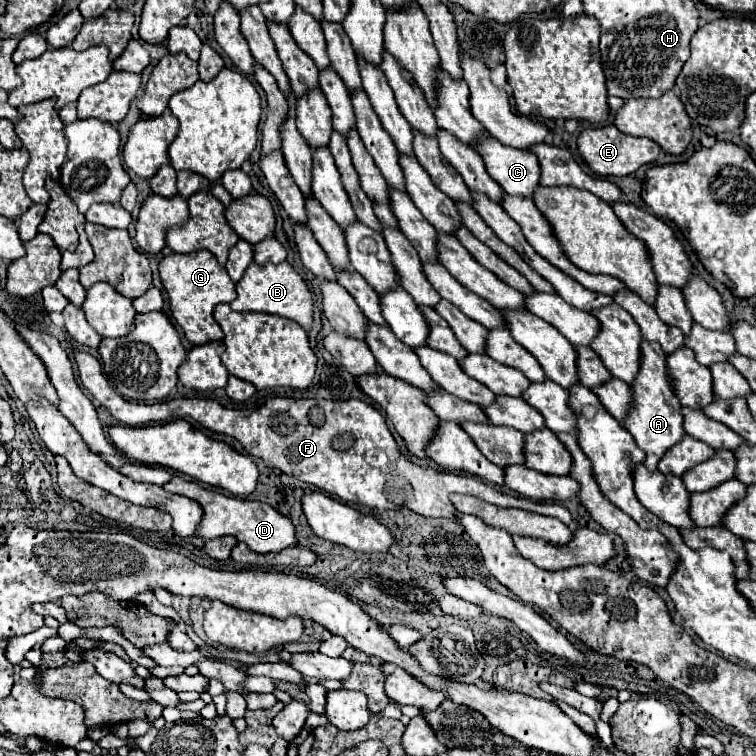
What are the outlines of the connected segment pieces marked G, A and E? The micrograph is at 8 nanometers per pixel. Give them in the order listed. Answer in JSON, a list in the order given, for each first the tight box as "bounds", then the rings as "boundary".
[{"bounds":[160,251,236,345],"boundary":[[[196,251],[186,255],[166,255],[160,261],[162,285],[170,297],[170,311],[176,323],[184,329],[184,335],[194,345],[204,345],[210,341],[222,341],[222,329],[212,317],[218,303],[230,303],[236,297],[234,281],[228,277],[226,269],[214,259],[210,251]]]},{"bounds":[624,341,686,471],"boundary":[[[652,341],[640,343],[640,369],[630,387],[632,387],[632,405],[628,409],[624,427],[632,433],[638,447],[644,449],[646,453],[644,465],[650,471],[656,471],[656,465],[662,459],[662,455],[686,435],[682,427],[682,413],[680,413],[682,407],[672,391],[672,383],[666,369],[666,353],[658,343]]]},{"bounds":[578,125,660,177],"boundary":[[[614,125],[608,127],[590,127],[578,135],[578,151],[588,163],[588,167],[598,175],[612,175],[612,177],[626,177],[638,171],[642,165],[654,163],[660,155],[660,147],[652,139],[630,137],[618,131]]]}]

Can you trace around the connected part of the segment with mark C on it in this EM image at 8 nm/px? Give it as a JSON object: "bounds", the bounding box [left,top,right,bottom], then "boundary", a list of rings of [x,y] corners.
{"bounds":[474,137,540,197],"boundary":[[[478,137],[474,149],[482,155],[490,177],[508,193],[530,197],[538,187],[540,165],[534,153],[500,145],[494,137]]]}

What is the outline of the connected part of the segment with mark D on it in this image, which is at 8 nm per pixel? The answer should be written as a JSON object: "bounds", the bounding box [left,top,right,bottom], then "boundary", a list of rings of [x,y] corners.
{"bounds":[164,475,296,553],"boundary":[[[178,475],[170,483],[166,483],[164,489],[168,493],[176,493],[176,495],[184,495],[188,499],[194,499],[202,507],[204,515],[202,515],[202,521],[198,523],[196,537],[216,539],[216,537],[232,535],[238,541],[246,543],[256,553],[272,553],[272,551],[280,551],[280,549],[296,545],[292,521],[288,517],[280,515],[276,509],[272,509],[266,503],[242,501],[238,497],[228,497],[228,495],[222,495],[222,493],[216,493],[216,491],[208,491],[194,481],[184,481]]]}

